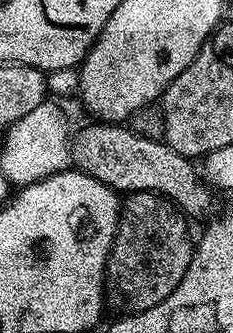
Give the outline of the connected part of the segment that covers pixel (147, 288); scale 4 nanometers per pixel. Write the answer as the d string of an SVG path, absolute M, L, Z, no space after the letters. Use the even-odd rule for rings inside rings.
M135 191L121 202L118 231L114 235L114 242L110 248L110 256L106 259L106 284L105 292L108 294L108 301L115 305L116 308L122 309L123 314L133 315L143 313L156 303L164 303L176 287L184 279L184 271L194 258L195 242L190 241L190 229L186 226L186 221L174 209L175 206L169 200L163 199L157 192Z

